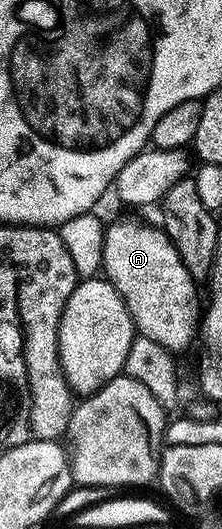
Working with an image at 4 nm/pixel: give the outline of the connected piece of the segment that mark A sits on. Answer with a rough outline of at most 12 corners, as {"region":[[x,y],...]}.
{"region":[[107,228],[102,268],[139,334],[179,351],[196,278],[166,230]]}

